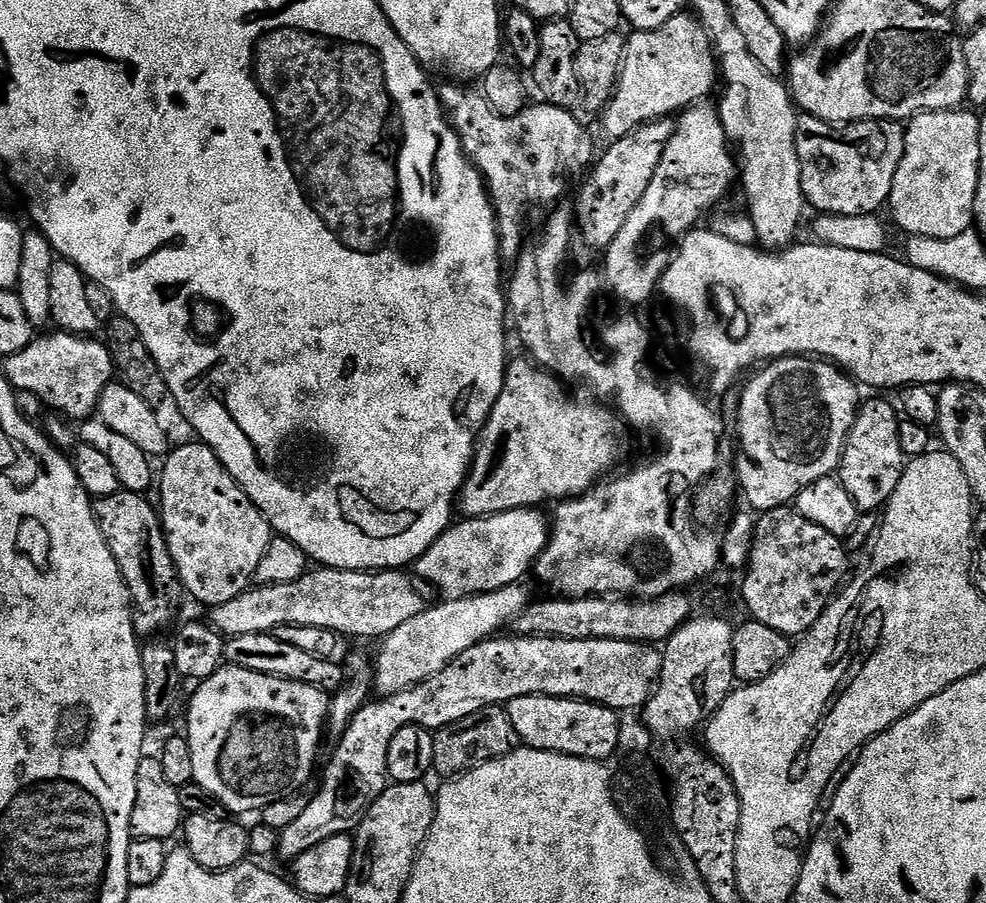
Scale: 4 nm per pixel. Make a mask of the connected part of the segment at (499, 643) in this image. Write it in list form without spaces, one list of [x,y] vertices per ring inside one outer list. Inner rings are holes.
[[[515,634],[499,638],[489,638],[482,641],[481,644],[470,646],[470,650],[466,650],[462,654],[458,654],[458,658],[454,658],[446,667],[438,674],[434,674],[430,678],[426,678],[421,684],[416,684],[412,688],[402,690],[393,696],[385,696],[383,698],[373,699],[371,702],[365,704],[364,708],[360,709],[353,720],[346,729],[345,734],[340,740],[335,741],[334,748],[336,753],[328,762],[328,769],[324,772],[324,781],[320,784],[320,789],[316,792],[316,797],[312,796],[308,801],[308,805],[302,811],[297,819],[290,826],[279,831],[280,834],[280,851],[278,853],[279,859],[284,859],[285,862],[291,862],[298,859],[302,854],[306,854],[306,850],[311,850],[313,846],[318,846],[318,842],[326,842],[326,838],[334,838],[335,836],[347,836],[355,833],[359,824],[364,818],[364,813],[370,810],[371,804],[384,792],[390,784],[388,778],[388,763],[386,762],[386,754],[390,750],[390,738],[394,738],[394,734],[398,734],[398,730],[402,730],[402,726],[410,726],[411,724],[419,724],[421,728],[431,729],[433,726],[443,726],[446,724],[453,724],[462,718],[470,718],[470,714],[478,714],[478,710],[483,708],[491,708],[493,706],[507,706],[514,698],[522,698],[530,694],[538,694],[539,696],[562,696],[570,697],[572,699],[580,699],[586,701],[594,701],[600,705],[606,705],[607,708],[614,709],[619,712],[626,712],[626,710],[640,710],[647,704],[649,698],[655,691],[656,685],[660,681],[661,674],[661,660],[663,653],[655,646],[648,645],[643,641],[620,640],[620,639],[566,639],[558,638],[557,636],[518,636]]]

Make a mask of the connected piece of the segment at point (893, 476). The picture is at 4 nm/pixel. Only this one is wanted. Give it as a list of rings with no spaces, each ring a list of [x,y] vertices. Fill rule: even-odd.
[[[868,400],[856,409],[854,426],[848,435],[844,453],[840,459],[838,479],[846,486],[846,494],[854,498],[861,513],[883,509],[888,499],[898,490],[898,482],[904,473],[906,457],[898,446],[898,426],[901,417],[895,403],[888,400]]]

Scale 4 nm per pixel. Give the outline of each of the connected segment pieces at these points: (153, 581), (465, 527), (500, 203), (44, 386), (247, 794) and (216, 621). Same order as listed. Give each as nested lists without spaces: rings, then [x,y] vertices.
[[[121,490],[99,497],[94,504],[102,538],[106,538],[106,546],[110,546],[110,554],[114,554],[132,596],[132,621],[140,638],[156,638],[168,627],[171,629],[182,597],[180,575],[168,549],[168,539],[164,537],[157,505],[153,501],[151,504],[148,498],[138,492]]]
[[[519,508],[500,512],[497,515],[484,517],[469,517],[462,522],[449,525],[430,549],[416,560],[415,575],[438,588],[445,599],[457,600],[460,597],[473,596],[476,593],[493,592],[502,586],[519,583],[527,571],[531,571],[537,557],[544,552],[550,539],[550,522],[538,508]]]
[[[444,82],[444,83],[448,83],[448,84],[440,84],[439,85],[439,88],[438,88],[438,91],[440,93],[440,104],[444,107],[444,111],[452,125],[453,128],[456,129],[456,133],[460,135],[460,141],[464,143],[464,146],[465,146],[465,149],[472,161],[473,164],[476,165],[476,169],[479,170],[481,176],[484,177],[484,183],[487,184],[488,186],[488,195],[491,196],[492,198],[492,205],[495,206],[496,208],[496,225],[499,226],[500,228],[500,250],[501,250],[501,253],[502,253],[502,256],[503,256],[503,259],[505,261],[508,261],[508,262],[512,262],[512,261],[515,261],[516,257],[520,255],[522,249],[525,247],[525,244],[526,244],[526,239],[524,240],[524,211],[527,210],[527,208],[532,208],[535,206],[535,204],[552,204],[552,205],[555,205],[557,202],[560,202],[560,201],[556,201],[555,200],[560,200],[563,198],[564,196],[564,191],[567,190],[568,188],[568,176],[576,176],[579,174],[579,172],[584,172],[584,173],[587,173],[589,171],[589,169],[591,169],[593,167],[593,164],[594,164],[594,152],[593,152],[593,156],[592,156],[592,136],[590,133],[587,132],[586,129],[583,128],[582,125],[579,124],[578,121],[575,120],[574,117],[572,117],[573,113],[571,111],[569,111],[569,109],[566,109],[566,108],[556,108],[553,106],[553,104],[550,104],[550,103],[547,103],[547,102],[539,102],[540,104],[536,104],[533,106],[533,108],[531,108],[531,106],[525,106],[520,113],[518,113],[516,116],[500,116],[499,113],[497,113],[495,111],[495,109],[493,109],[491,107],[491,105],[488,104],[488,100],[487,98],[481,94],[479,91],[477,91],[476,89],[476,92],[474,89],[472,88],[475,88],[475,87],[472,87],[472,86],[465,86],[463,83],[460,83],[460,82]]]
[[[52,330],[49,336],[37,335],[32,343],[28,344],[18,354],[3,357],[2,375],[12,383],[16,392],[30,390],[30,394],[38,394],[38,398],[49,409],[57,408],[68,416],[73,416],[76,422],[83,422],[93,415],[100,407],[100,395],[108,384],[113,383],[114,369],[112,355],[107,343],[103,339],[92,336],[75,336],[72,332]]]
[[[233,664],[221,666],[210,678],[199,681],[196,693],[192,696],[192,701],[188,704],[188,731],[186,737],[190,744],[190,753],[193,758],[194,772],[193,781],[198,786],[202,786],[202,790],[216,799],[217,805],[221,809],[229,808],[229,813],[240,814],[236,812],[254,812],[259,813],[261,809],[276,803],[285,797],[291,797],[293,794],[301,791],[300,787],[307,782],[312,776],[312,771],[316,768],[316,751],[320,748],[321,738],[326,732],[326,721],[328,718],[329,693],[324,692],[321,688],[315,688],[309,684],[302,682],[294,682],[293,680],[283,680],[277,676],[267,676],[266,674],[258,674],[254,670],[246,670],[239,668]]]
[[[322,566],[305,572],[294,582],[253,586],[230,602],[211,609],[208,620],[228,638],[258,632],[270,634],[286,625],[300,625],[329,629],[338,636],[380,640],[427,608],[428,602],[417,585],[415,577],[403,569],[358,572]]]

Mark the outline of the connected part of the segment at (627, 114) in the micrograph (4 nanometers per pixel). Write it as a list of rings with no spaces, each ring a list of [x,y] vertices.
[[[681,14],[670,18],[659,30],[633,31],[631,35],[626,40],[616,90],[602,113],[604,132],[612,140],[652,120],[675,117],[685,108],[711,97],[708,95],[712,87],[718,84],[718,60],[703,24],[695,15]]]

